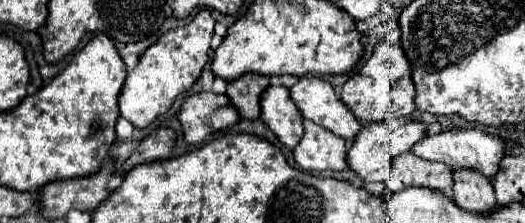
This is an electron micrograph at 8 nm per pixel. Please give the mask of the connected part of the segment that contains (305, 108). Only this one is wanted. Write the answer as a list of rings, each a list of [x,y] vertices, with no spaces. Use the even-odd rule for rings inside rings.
[[[300,77],[290,89],[290,97],[304,119],[326,127],[342,139],[352,139],[352,135],[356,135],[362,127],[352,111],[348,111],[348,107],[344,107],[344,103],[336,97],[334,87],[320,77]]]

